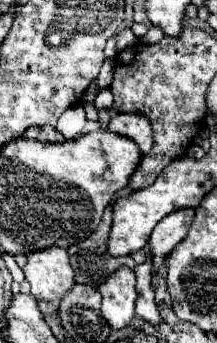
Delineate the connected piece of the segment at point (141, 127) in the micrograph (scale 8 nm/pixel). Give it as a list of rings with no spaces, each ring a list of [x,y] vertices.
[[[118,113],[110,119],[108,129],[118,135],[126,135],[134,139],[140,145],[144,155],[152,149],[152,143],[154,143],[152,125],[150,125],[150,119],[142,113]]]

